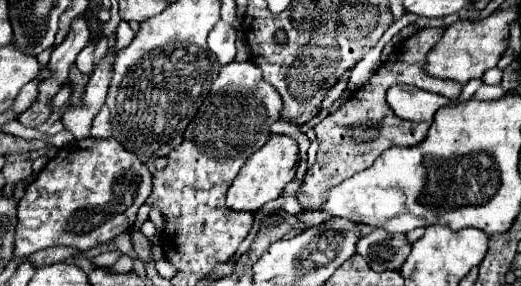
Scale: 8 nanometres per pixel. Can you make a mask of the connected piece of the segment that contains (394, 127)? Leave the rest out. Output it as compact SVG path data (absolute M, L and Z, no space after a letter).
M423 28L419 32L415 32L413 36L401 40L391 56L387 58L387 62L383 62L379 66L379 70L369 78L369 82L355 90L351 94L351 98L337 108L333 114L329 114L327 118L323 118L313 130L319 142L319 150L317 150L317 158L315 164L307 170L303 184L297 192L297 200L301 210L299 212L317 212L323 210L325 204L325 192L337 184L341 184L343 180L351 178L353 174L369 168L387 148L391 146L415 146L419 142L425 140L427 132L425 126L417 126L413 122L405 122L401 118L397 118L387 100L385 100L385 92L393 86L393 84L411 84L415 88L421 90L429 90L429 92L437 92L443 94L447 98L457 98L461 92L461 84L453 82L453 80L439 80L439 78L431 78L425 74L423 70L423 62L427 58L427 52L437 44L437 40L443 36L443 28Z

